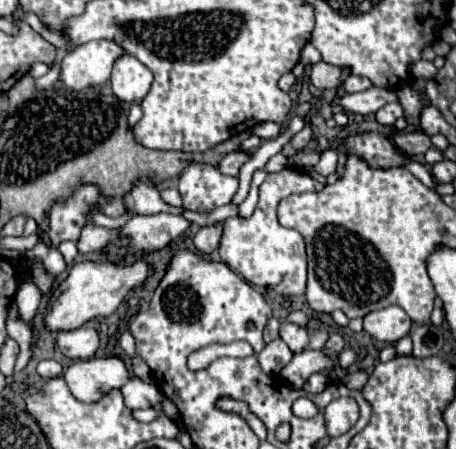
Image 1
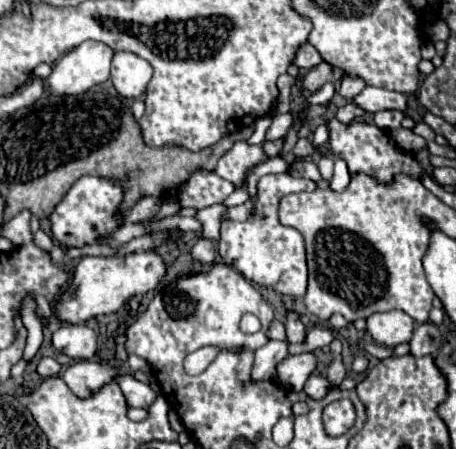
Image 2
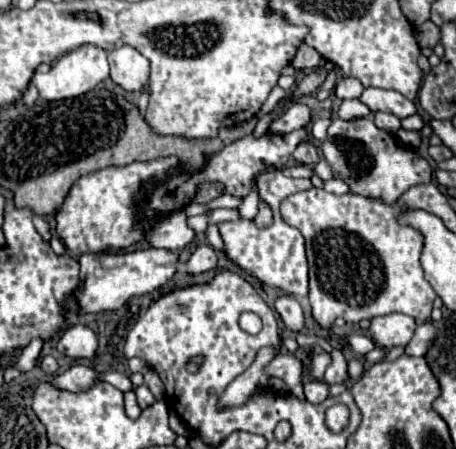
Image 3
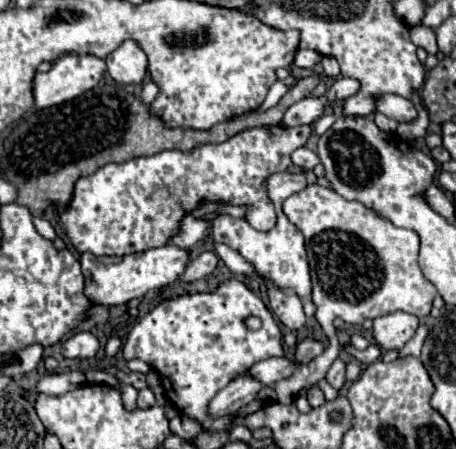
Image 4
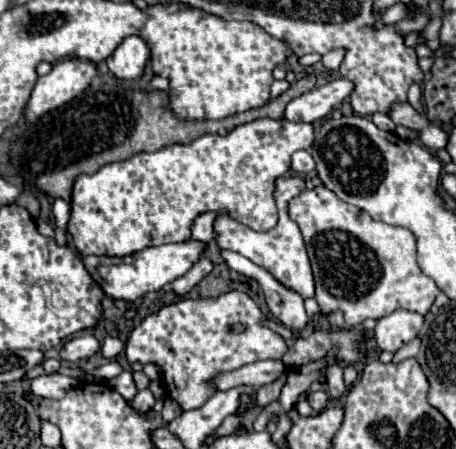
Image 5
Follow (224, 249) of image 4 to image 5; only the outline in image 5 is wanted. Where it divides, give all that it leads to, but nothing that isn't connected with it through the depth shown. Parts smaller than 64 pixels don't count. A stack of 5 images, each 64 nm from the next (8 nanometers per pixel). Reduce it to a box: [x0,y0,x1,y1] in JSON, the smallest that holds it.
[222,250,310,330]

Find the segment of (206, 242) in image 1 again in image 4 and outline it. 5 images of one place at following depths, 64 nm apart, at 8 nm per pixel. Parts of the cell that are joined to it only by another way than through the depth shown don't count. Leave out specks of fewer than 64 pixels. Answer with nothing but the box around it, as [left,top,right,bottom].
[182,252,218,282]

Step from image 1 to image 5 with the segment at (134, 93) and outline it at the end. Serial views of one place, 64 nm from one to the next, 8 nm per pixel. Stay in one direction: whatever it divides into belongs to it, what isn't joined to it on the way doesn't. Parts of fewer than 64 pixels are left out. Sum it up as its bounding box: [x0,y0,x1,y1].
[106,36,150,80]

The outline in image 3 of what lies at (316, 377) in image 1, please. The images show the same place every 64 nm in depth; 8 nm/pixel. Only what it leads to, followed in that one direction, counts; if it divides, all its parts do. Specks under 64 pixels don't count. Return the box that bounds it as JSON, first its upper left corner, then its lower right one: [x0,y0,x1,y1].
[304,380,328,404]

